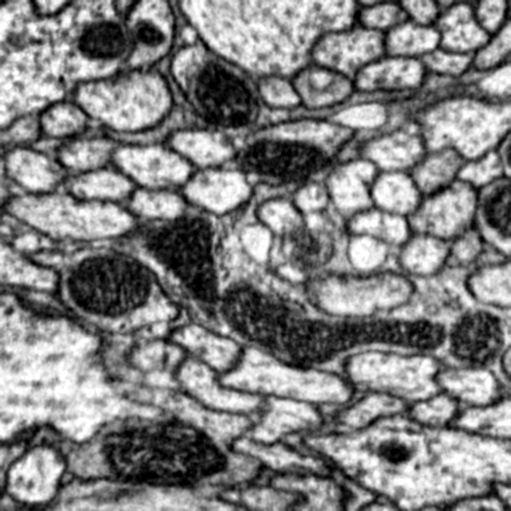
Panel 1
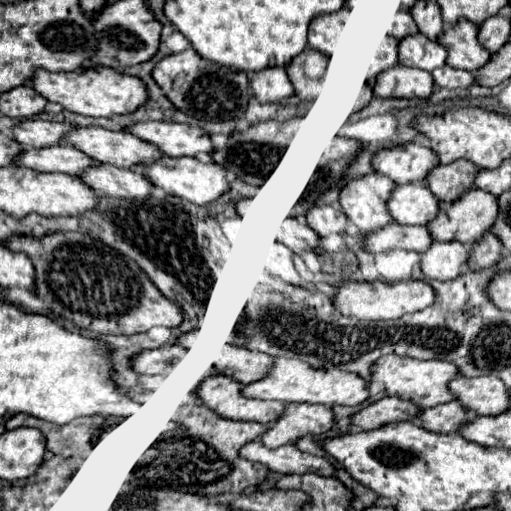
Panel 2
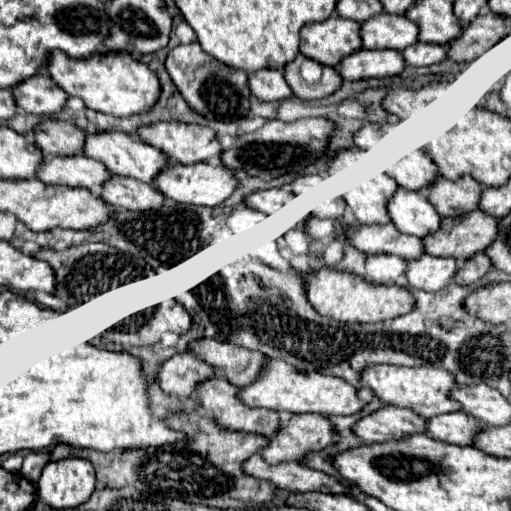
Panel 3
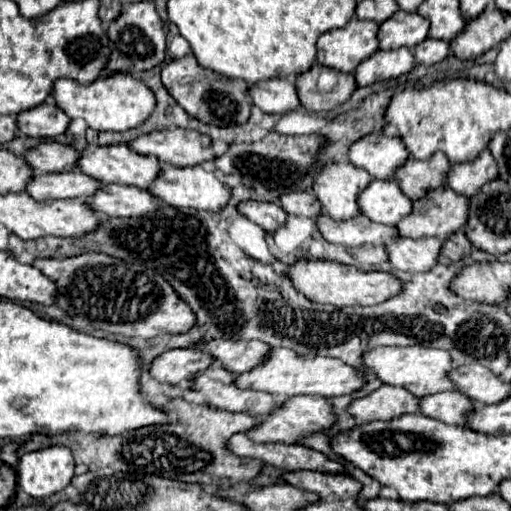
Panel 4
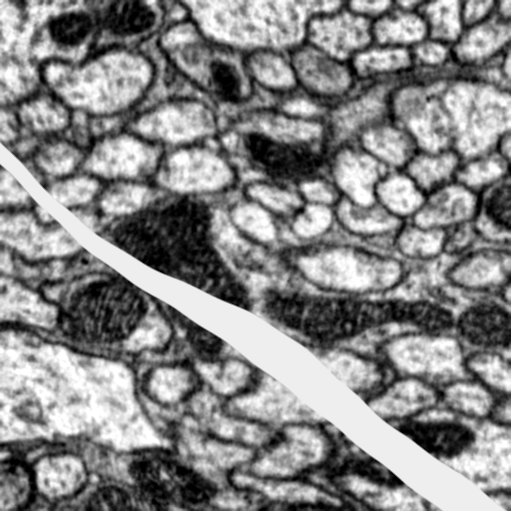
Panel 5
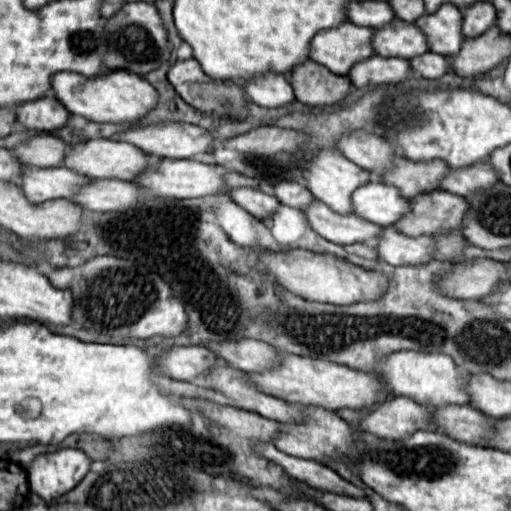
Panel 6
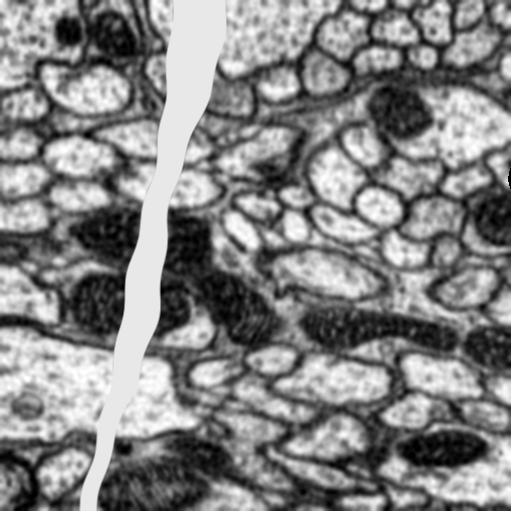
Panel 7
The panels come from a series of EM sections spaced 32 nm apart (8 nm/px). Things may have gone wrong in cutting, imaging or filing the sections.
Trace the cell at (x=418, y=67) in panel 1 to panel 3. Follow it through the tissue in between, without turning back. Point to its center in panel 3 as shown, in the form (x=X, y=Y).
(x=365, y=64)

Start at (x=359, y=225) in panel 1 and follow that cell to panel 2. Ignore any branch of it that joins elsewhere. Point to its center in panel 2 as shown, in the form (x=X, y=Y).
(x=418, y=239)

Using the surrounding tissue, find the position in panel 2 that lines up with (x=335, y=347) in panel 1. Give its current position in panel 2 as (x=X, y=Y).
(x=362, y=349)

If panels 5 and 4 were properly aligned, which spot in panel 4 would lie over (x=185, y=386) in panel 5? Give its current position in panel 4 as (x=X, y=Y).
(x=203, y=367)

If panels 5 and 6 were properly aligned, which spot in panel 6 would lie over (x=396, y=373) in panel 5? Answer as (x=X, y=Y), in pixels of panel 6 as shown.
(x=386, y=391)

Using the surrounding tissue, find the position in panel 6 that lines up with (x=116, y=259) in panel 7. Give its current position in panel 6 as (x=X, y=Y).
(x=131, y=253)

